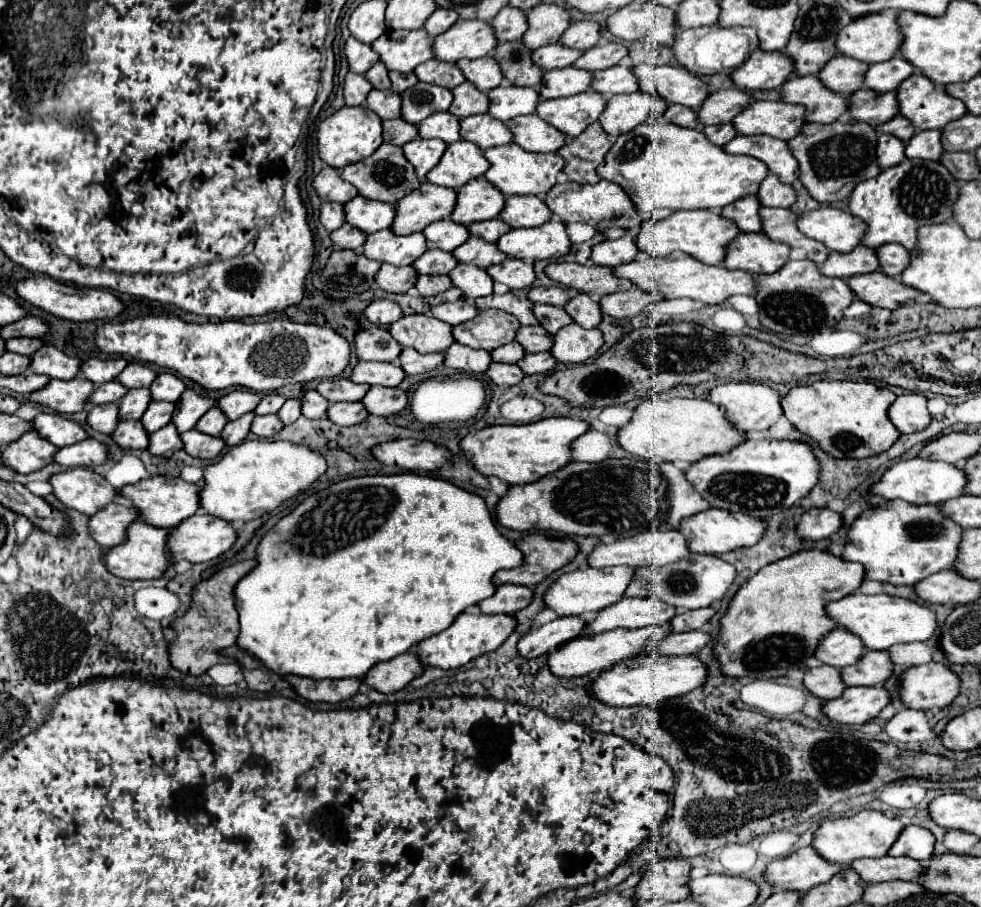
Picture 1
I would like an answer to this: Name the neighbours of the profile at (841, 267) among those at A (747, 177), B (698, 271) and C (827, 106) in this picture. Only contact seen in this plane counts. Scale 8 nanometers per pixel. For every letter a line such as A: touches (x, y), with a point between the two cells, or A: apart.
A: apart
B: apart
C: apart

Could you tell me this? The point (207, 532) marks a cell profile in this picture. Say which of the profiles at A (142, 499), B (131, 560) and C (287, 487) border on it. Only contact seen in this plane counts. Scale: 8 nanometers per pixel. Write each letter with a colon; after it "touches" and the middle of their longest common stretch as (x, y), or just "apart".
A: touches (185, 519)
B: touches (167, 547)
C: touches (216, 516)

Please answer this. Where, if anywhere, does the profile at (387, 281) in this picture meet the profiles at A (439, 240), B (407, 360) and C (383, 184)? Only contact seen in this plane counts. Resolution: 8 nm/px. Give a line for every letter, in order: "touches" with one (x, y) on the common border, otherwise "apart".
A: apart
B: apart
C: apart

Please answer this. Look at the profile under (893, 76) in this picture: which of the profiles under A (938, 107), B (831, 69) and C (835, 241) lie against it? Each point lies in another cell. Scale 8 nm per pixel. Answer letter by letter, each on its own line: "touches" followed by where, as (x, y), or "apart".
A: touches (903, 80)
B: touches (863, 76)
C: apart

